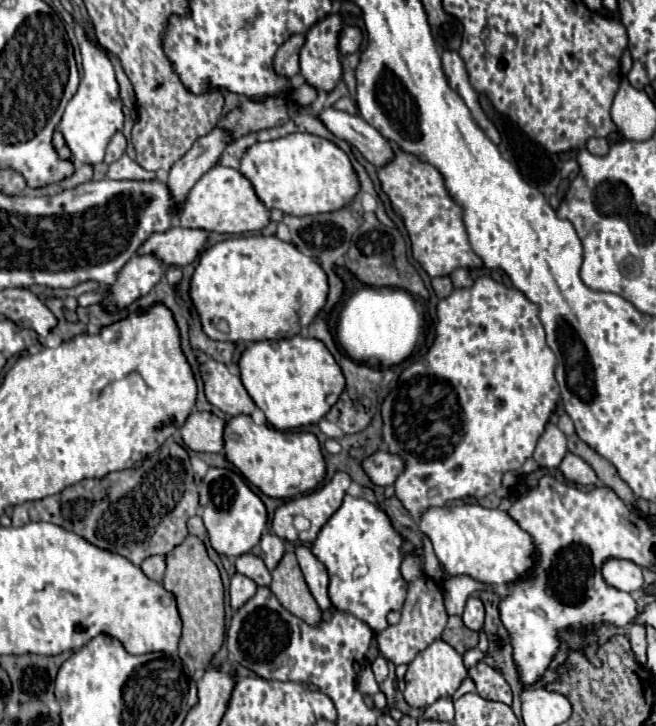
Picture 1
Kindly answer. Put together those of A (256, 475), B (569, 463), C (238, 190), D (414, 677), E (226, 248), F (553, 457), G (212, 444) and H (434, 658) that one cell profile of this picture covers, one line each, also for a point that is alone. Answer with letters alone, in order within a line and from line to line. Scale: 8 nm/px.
A
B
C
D H
E
F
G

